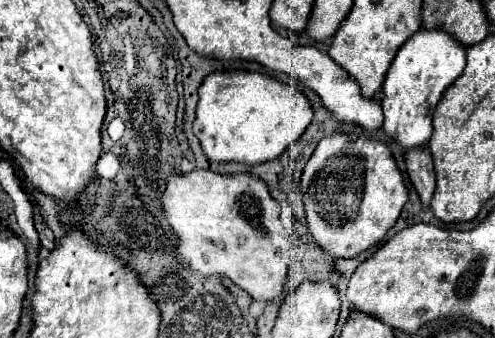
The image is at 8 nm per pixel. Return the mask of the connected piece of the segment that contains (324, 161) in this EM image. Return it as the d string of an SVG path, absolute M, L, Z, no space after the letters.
M354 132L322 138L302 172L300 186L308 232L334 258L356 258L360 252L376 246L396 224L408 200L404 178L388 146Z

